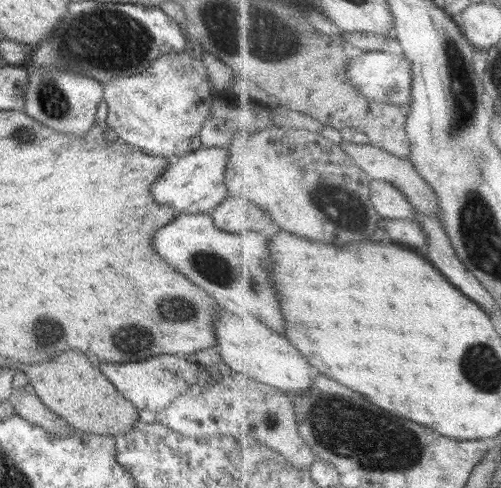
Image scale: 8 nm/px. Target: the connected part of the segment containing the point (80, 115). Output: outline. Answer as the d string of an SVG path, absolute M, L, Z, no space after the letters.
M29 71L23 112L58 133L84 135L93 128L96 122L94 115L103 98L103 83L91 77L65 71Z

